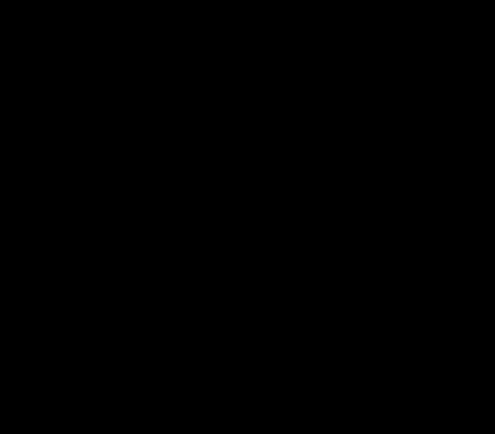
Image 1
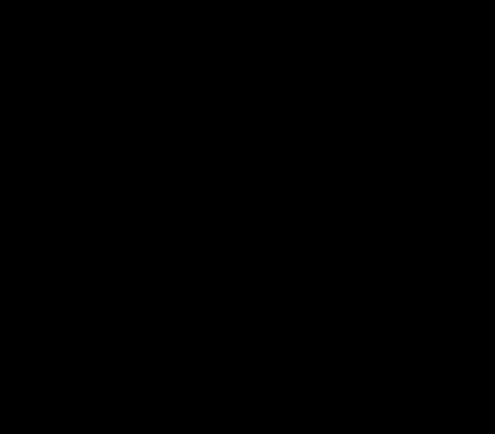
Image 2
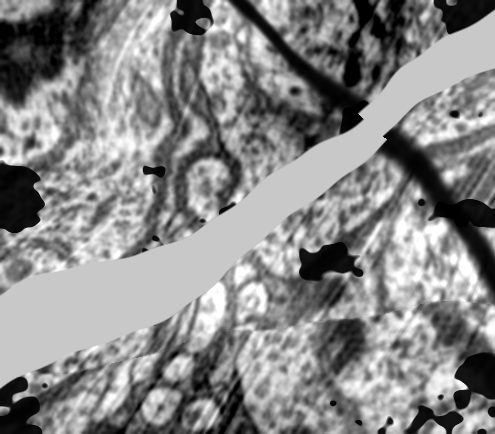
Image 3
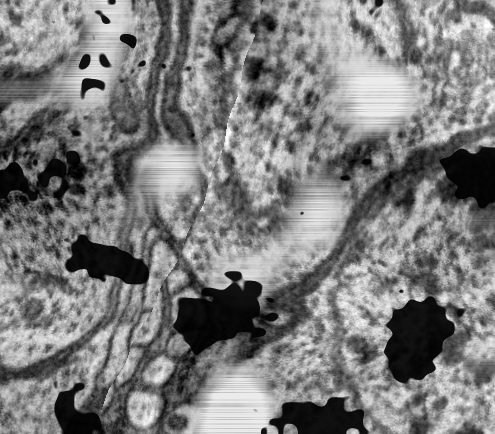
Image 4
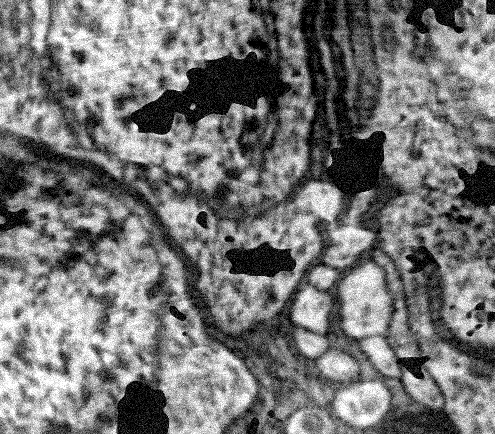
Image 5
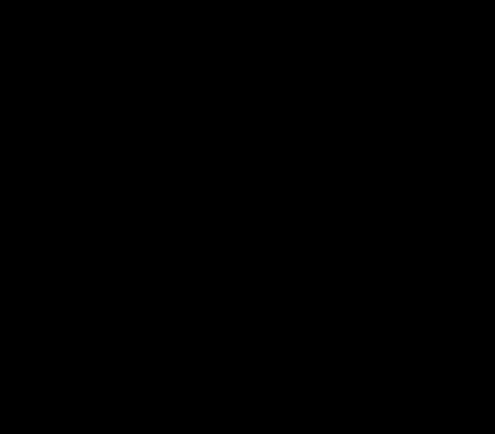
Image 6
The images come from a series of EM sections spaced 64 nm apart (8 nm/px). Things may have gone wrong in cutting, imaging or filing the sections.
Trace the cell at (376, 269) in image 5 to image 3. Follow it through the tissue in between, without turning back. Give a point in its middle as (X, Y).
(211, 316)

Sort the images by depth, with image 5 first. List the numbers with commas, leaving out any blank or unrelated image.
5, 4, 3

